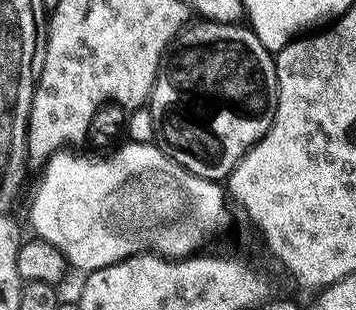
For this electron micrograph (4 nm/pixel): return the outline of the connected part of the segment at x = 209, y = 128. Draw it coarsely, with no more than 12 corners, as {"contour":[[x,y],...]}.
{"contour":[[197,19],[156,71],[155,143],[227,181],[270,130],[276,62]]}

